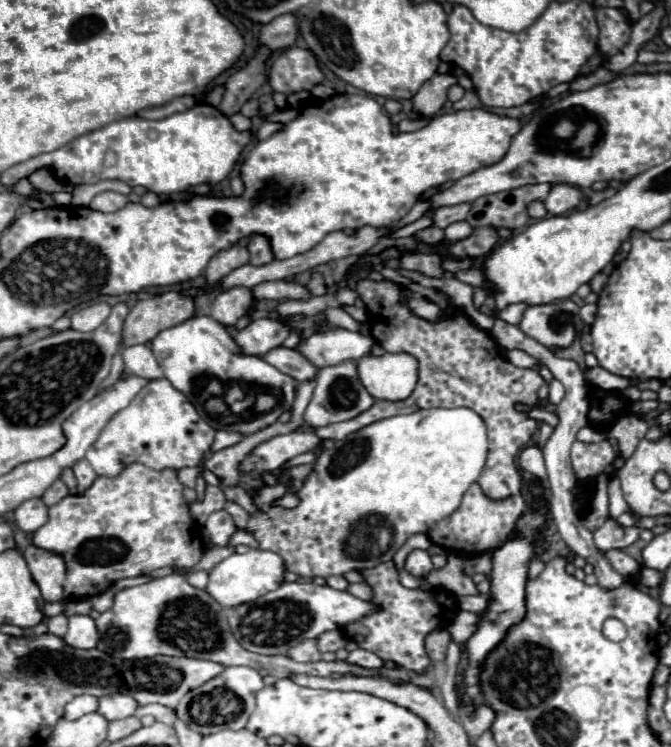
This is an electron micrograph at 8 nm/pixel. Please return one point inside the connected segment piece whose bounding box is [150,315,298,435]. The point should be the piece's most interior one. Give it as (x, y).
(199, 357)

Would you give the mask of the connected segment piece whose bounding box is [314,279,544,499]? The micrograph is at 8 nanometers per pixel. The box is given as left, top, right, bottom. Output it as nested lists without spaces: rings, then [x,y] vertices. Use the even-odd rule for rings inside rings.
[[[360,279],[356,283],[356,293],[366,305],[366,313],[370,317],[370,333],[376,343],[380,343],[390,353],[404,351],[418,359],[420,379],[416,389],[410,397],[402,401],[376,401],[368,411],[360,413],[358,417],[318,427],[314,429],[314,433],[320,439],[338,441],[386,417],[432,407],[470,407],[484,419],[488,427],[488,461],[478,479],[482,491],[490,499],[506,499],[520,493],[522,477],[516,471],[516,455],[526,443],[530,443],[530,437],[538,429],[538,423],[534,419],[528,419],[524,413],[518,413],[514,409],[514,403],[534,405],[538,401],[536,391],[544,383],[544,379],[538,375],[538,371],[514,367],[508,359],[504,359],[498,353],[502,349],[496,339],[488,331],[478,329],[462,311],[456,311],[454,315],[444,315],[438,321],[426,321],[414,315],[412,309],[402,301],[402,291],[404,287],[400,283],[388,279]]]

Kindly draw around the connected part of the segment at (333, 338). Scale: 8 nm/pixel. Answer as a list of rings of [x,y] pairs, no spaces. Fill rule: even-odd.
[[[330,327],[330,331],[312,333],[308,339],[302,339],[296,347],[316,369],[338,365],[346,359],[360,359],[372,347],[372,337],[364,337],[356,331],[342,327]]]

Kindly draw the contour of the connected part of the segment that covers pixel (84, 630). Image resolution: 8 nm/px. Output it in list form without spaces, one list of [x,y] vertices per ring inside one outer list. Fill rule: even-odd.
[[[70,615],[68,617],[68,633],[64,641],[76,649],[92,649],[98,643],[96,623],[90,615]]]

